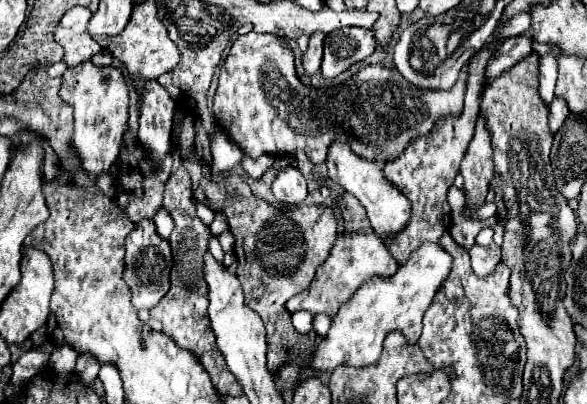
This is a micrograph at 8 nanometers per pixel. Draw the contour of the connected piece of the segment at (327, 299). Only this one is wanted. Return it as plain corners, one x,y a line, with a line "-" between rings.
340,232
336,236
334,248
330,250
328,258
320,264
320,268
316,270
314,280
310,282
310,286
306,290
302,290
300,294
292,296
286,302
286,308
290,312
298,312
298,310
308,310
310,314
318,314
324,312
328,316
336,314
336,310
348,302
354,292
372,276
392,276
398,270
398,262
394,260
394,256
390,254
390,250
386,248
386,244
382,242
380,236
372,234
372,232

